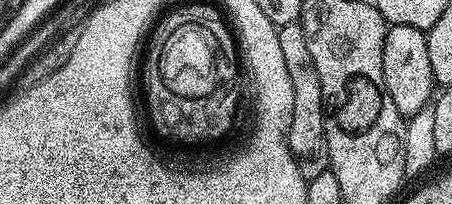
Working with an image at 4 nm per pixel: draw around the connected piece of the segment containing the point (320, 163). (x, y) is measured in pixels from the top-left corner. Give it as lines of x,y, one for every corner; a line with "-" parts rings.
293,21
287,25
277,26
277,30
288,79
292,79
292,123
286,141
290,144
300,175
305,181
311,181
316,179
316,175
324,175
324,171
330,167
330,152
326,138
326,108
322,105
320,75
316,75
316,63
312,63
308,39
304,39
301,24

